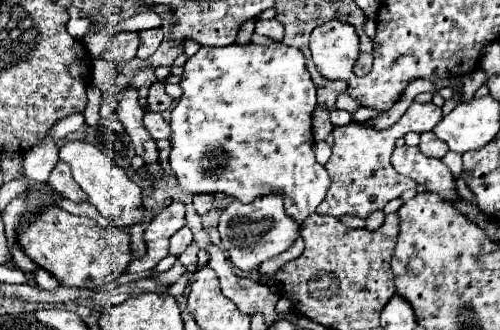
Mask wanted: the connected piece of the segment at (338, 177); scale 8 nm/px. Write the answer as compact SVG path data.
M413 103L403 113L403 117L387 129L377 129L373 125L363 125L359 121L351 121L347 125L335 127L333 129L335 143L331 147L333 155L325 165L331 177L331 187L327 191L327 197L317 207L317 213L333 215L333 217L359 215L365 219L371 211L383 209L387 201L397 199L403 191L415 189L417 183L413 179L399 175L391 167L389 159L395 149L395 141L399 137L405 137L409 131L417 131L417 133L431 131L441 119L443 119L441 107L437 107L435 103Z

